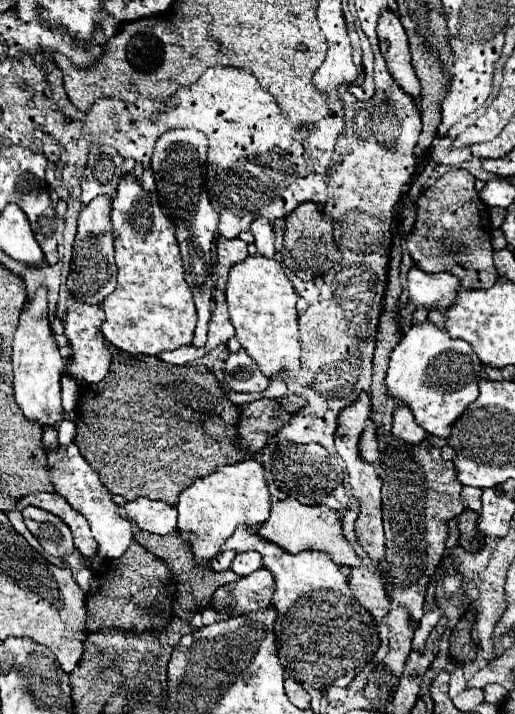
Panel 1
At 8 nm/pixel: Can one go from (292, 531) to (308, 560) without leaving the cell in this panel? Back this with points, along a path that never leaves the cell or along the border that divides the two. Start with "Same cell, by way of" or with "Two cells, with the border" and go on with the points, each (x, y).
Two cells, with the border (267, 541), (278, 545), (278, 547), (294, 555), (307, 550), (325, 553), (330, 556), (330, 559), (336, 565)

